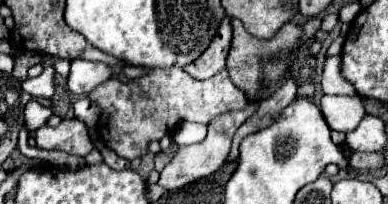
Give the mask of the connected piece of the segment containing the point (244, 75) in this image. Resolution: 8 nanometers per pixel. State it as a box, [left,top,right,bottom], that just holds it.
[226,19,304,101]

